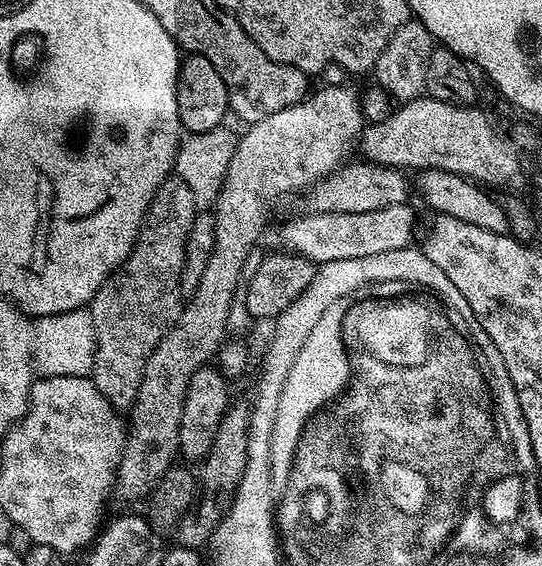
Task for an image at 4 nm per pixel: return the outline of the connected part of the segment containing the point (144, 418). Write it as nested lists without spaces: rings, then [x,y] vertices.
[[[350,83],[341,86],[323,84],[316,92],[314,89],[293,106],[285,106],[285,110],[277,110],[277,114],[269,114],[269,118],[261,118],[261,122],[250,125],[246,129],[247,133],[242,133],[238,137],[232,162],[224,176],[223,188],[213,201],[215,245],[213,254],[209,258],[209,266],[205,266],[205,274],[201,274],[201,282],[197,290],[190,293],[189,299],[179,313],[178,320],[165,334],[165,338],[161,338],[157,350],[149,354],[149,362],[145,362],[139,393],[134,406],[129,409],[127,441],[123,444],[119,474],[115,478],[114,487],[114,491],[121,499],[141,499],[142,501],[150,497],[159,479],[176,463],[179,456],[181,410],[185,410],[185,390],[189,386],[189,378],[193,378],[197,370],[208,367],[216,359],[219,347],[228,339],[230,308],[237,301],[241,285],[245,280],[243,263],[247,261],[247,255],[250,252],[256,251],[258,244],[255,243],[262,238],[263,231],[266,230],[267,223],[275,212],[275,207],[286,196],[295,196],[298,192],[306,193],[314,184],[338,172],[352,159],[351,151],[354,148],[356,151],[360,143],[365,121],[360,93],[354,92],[351,87]]]

